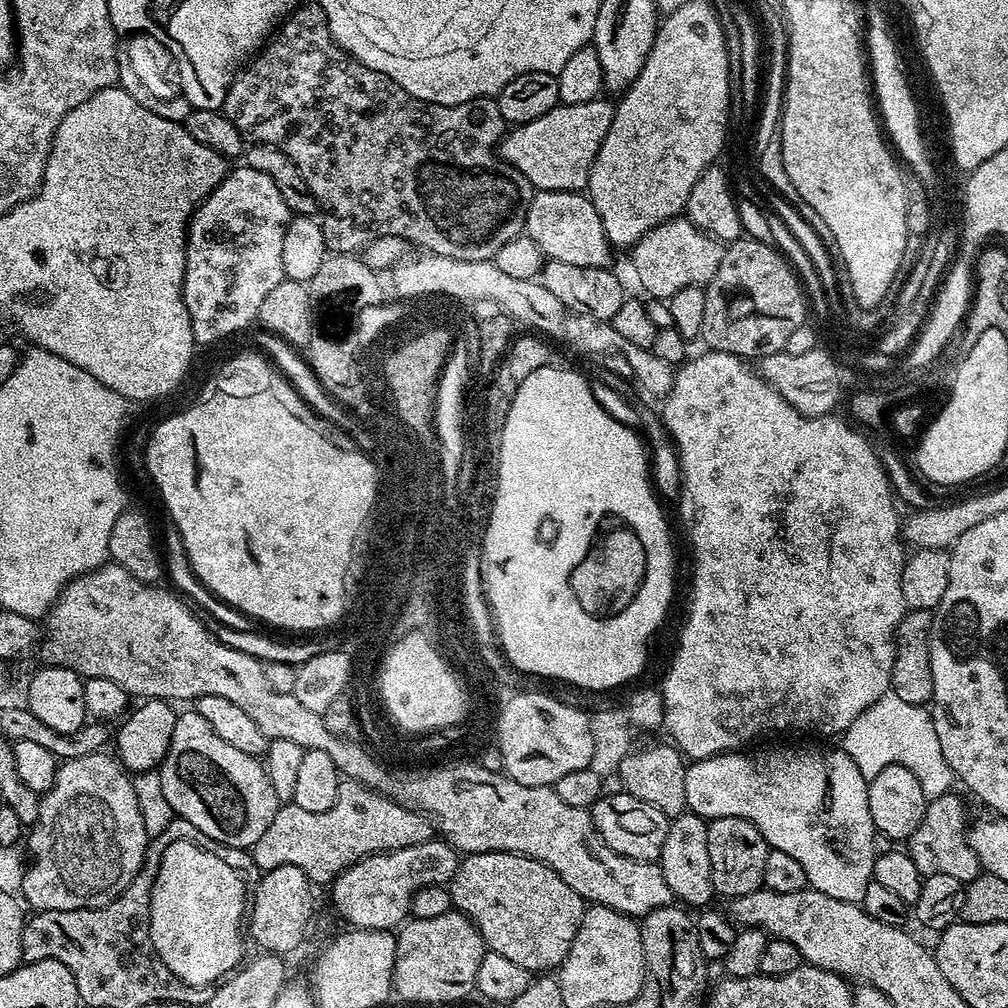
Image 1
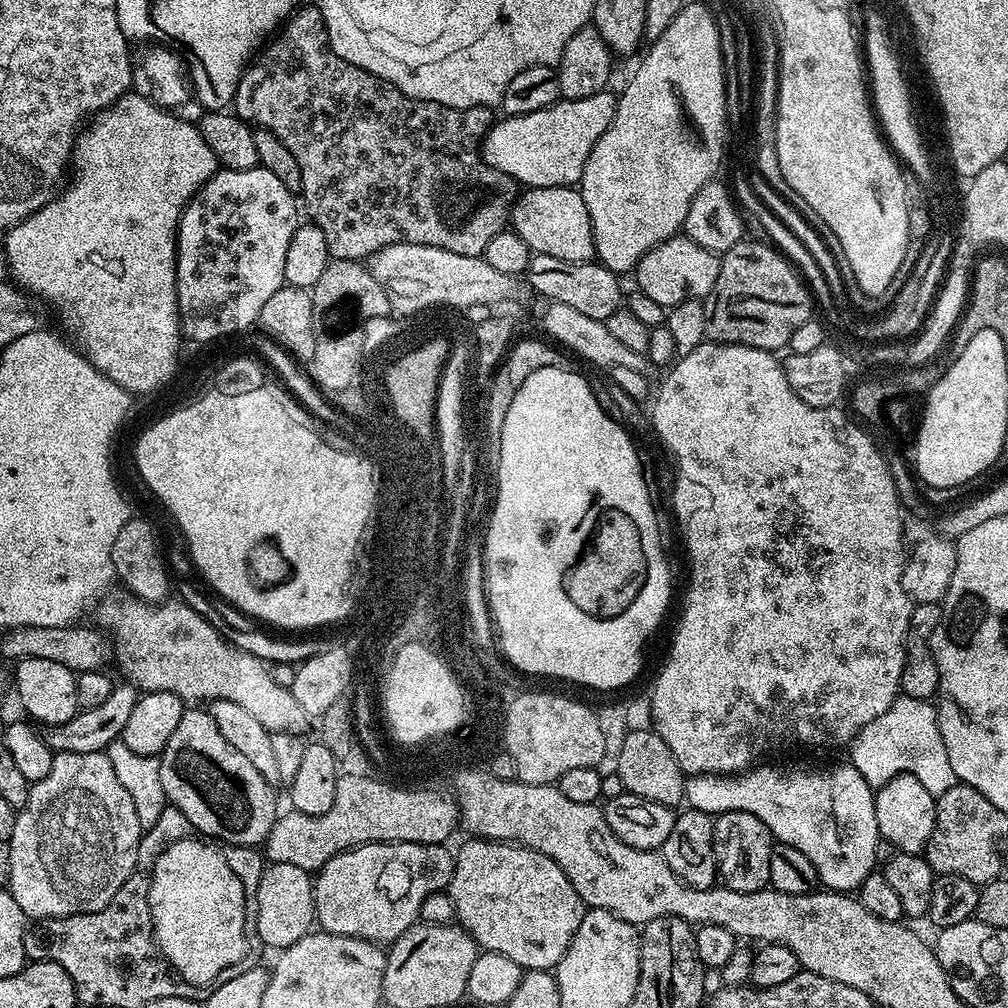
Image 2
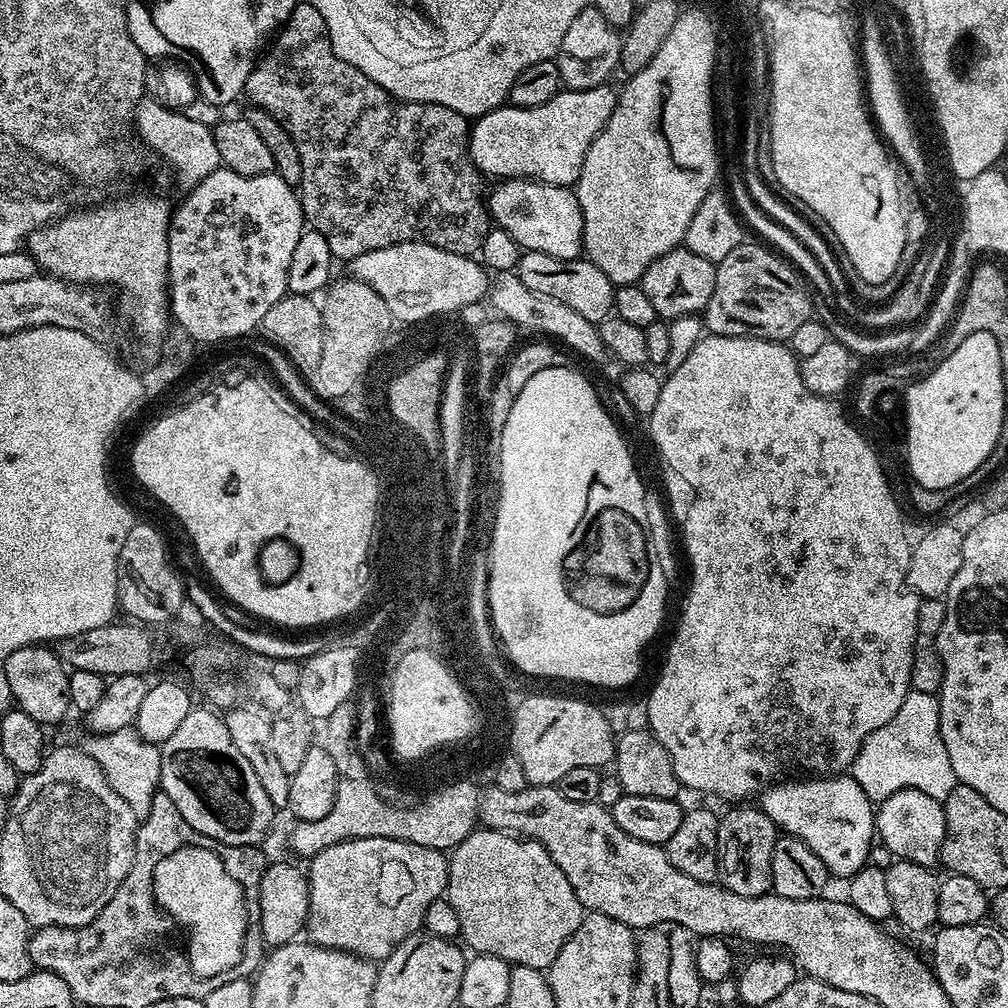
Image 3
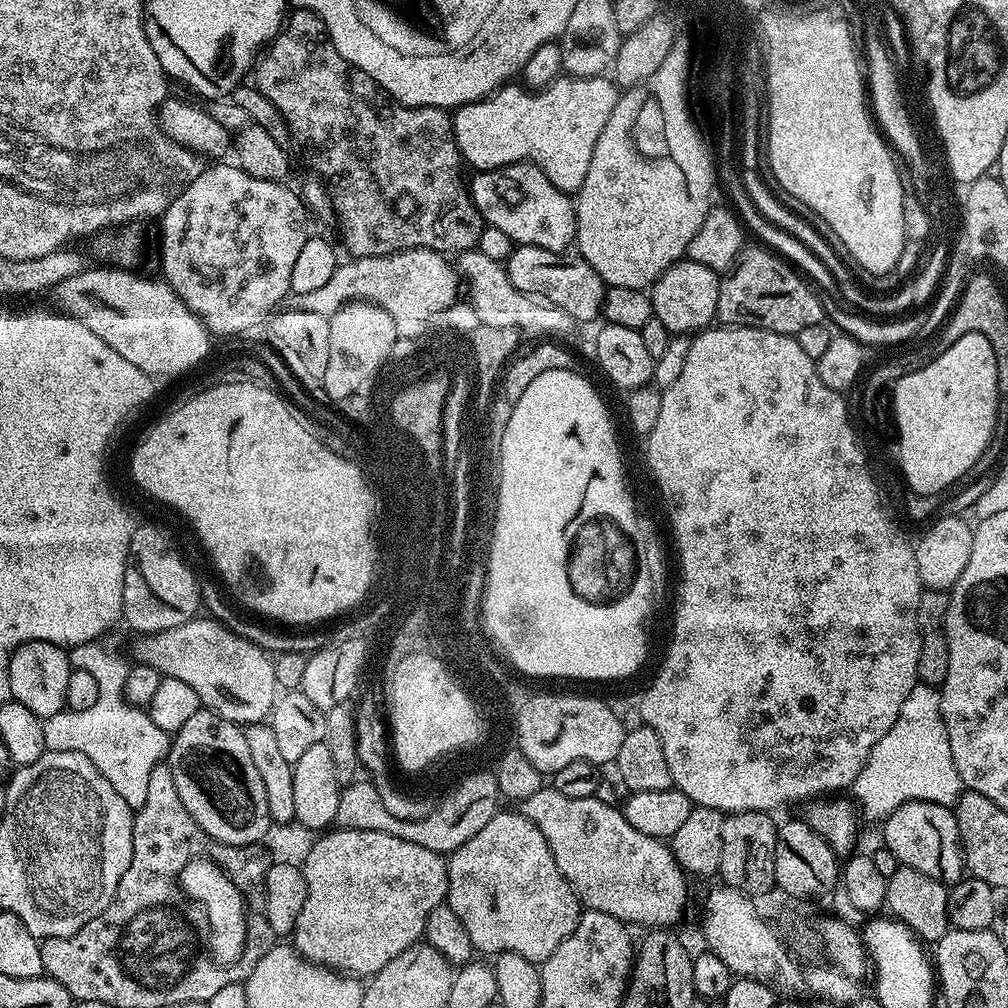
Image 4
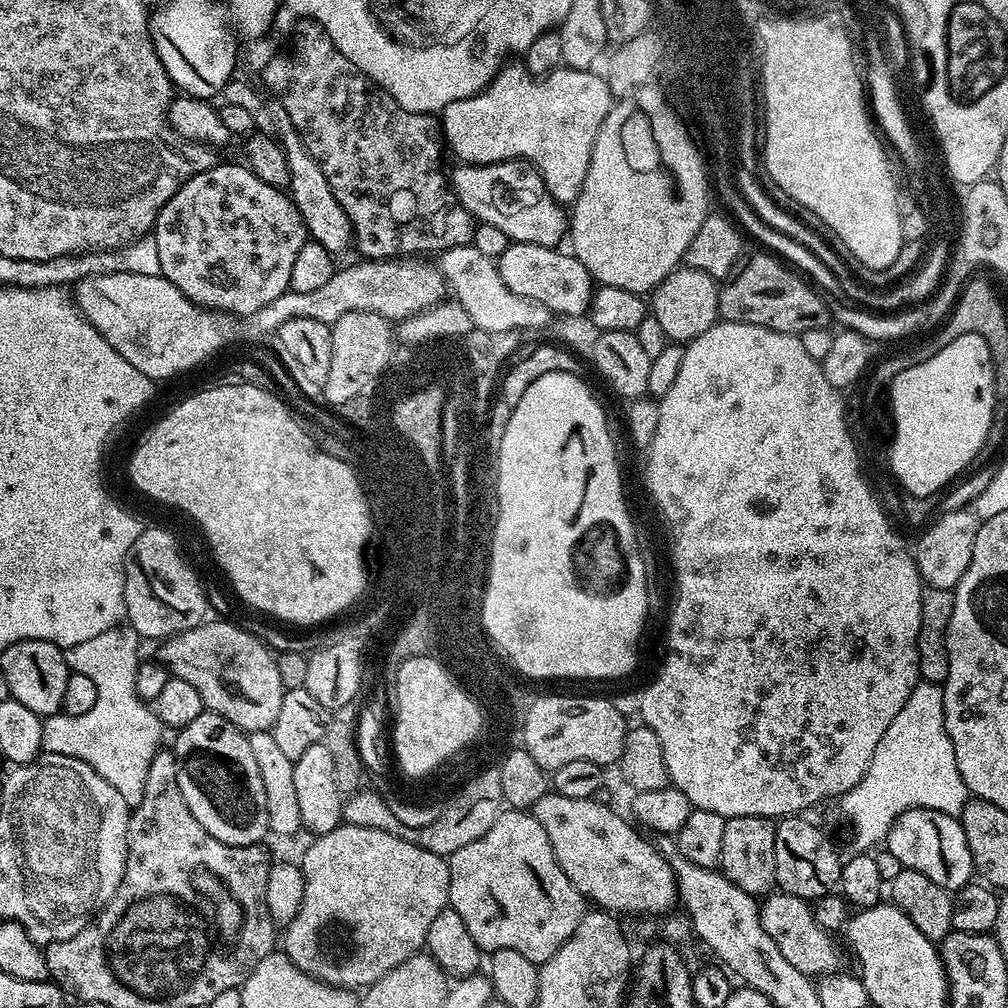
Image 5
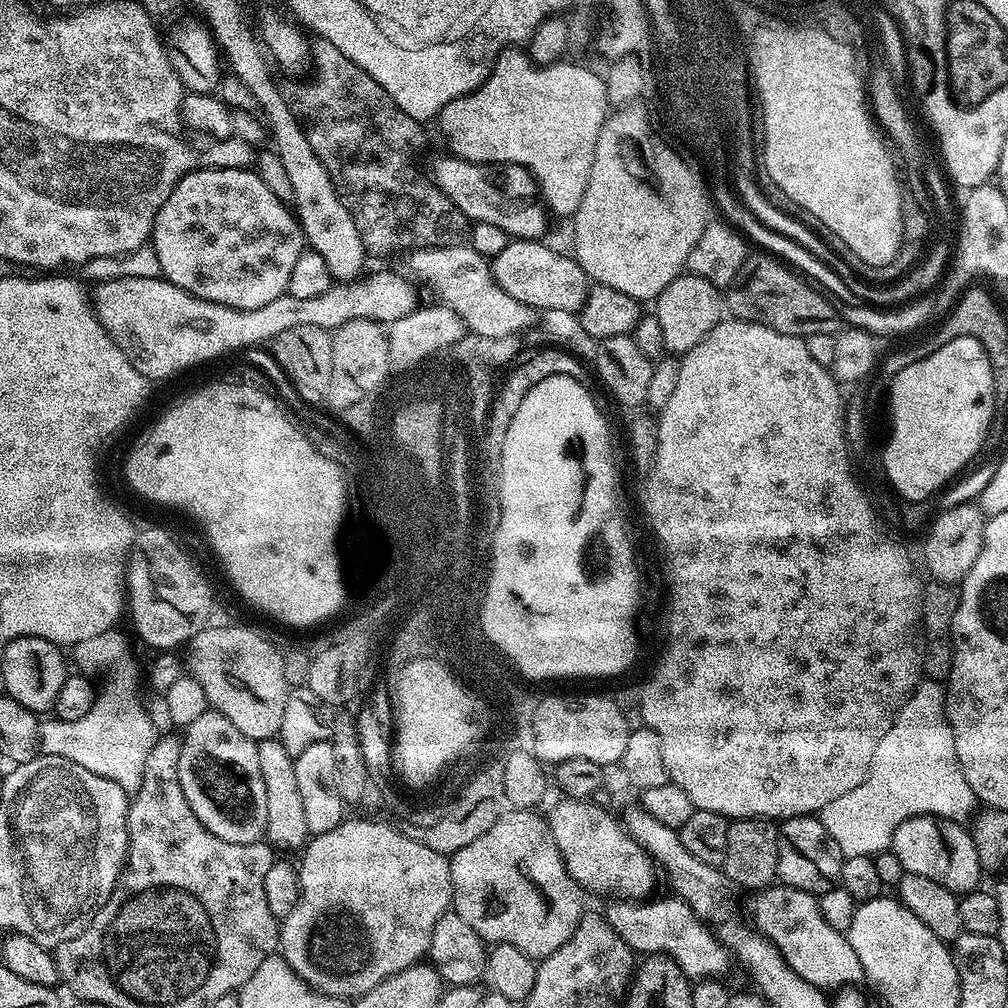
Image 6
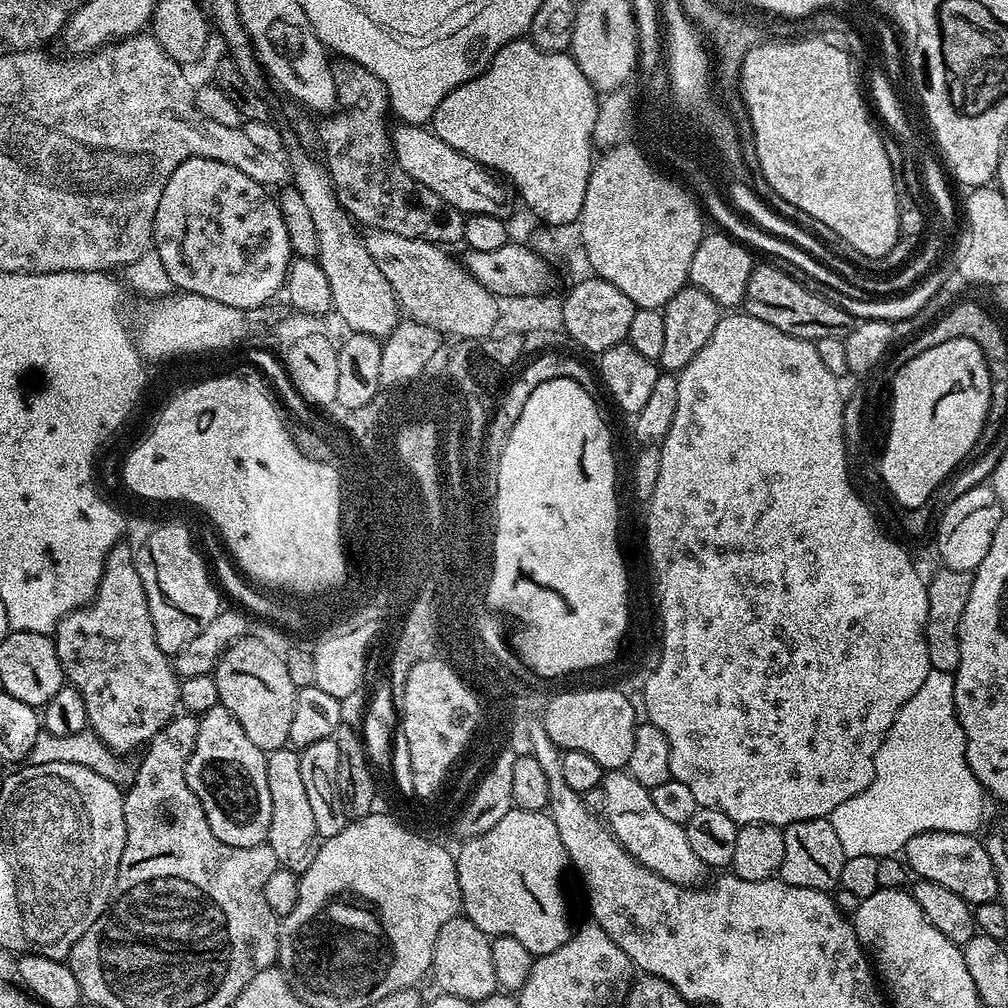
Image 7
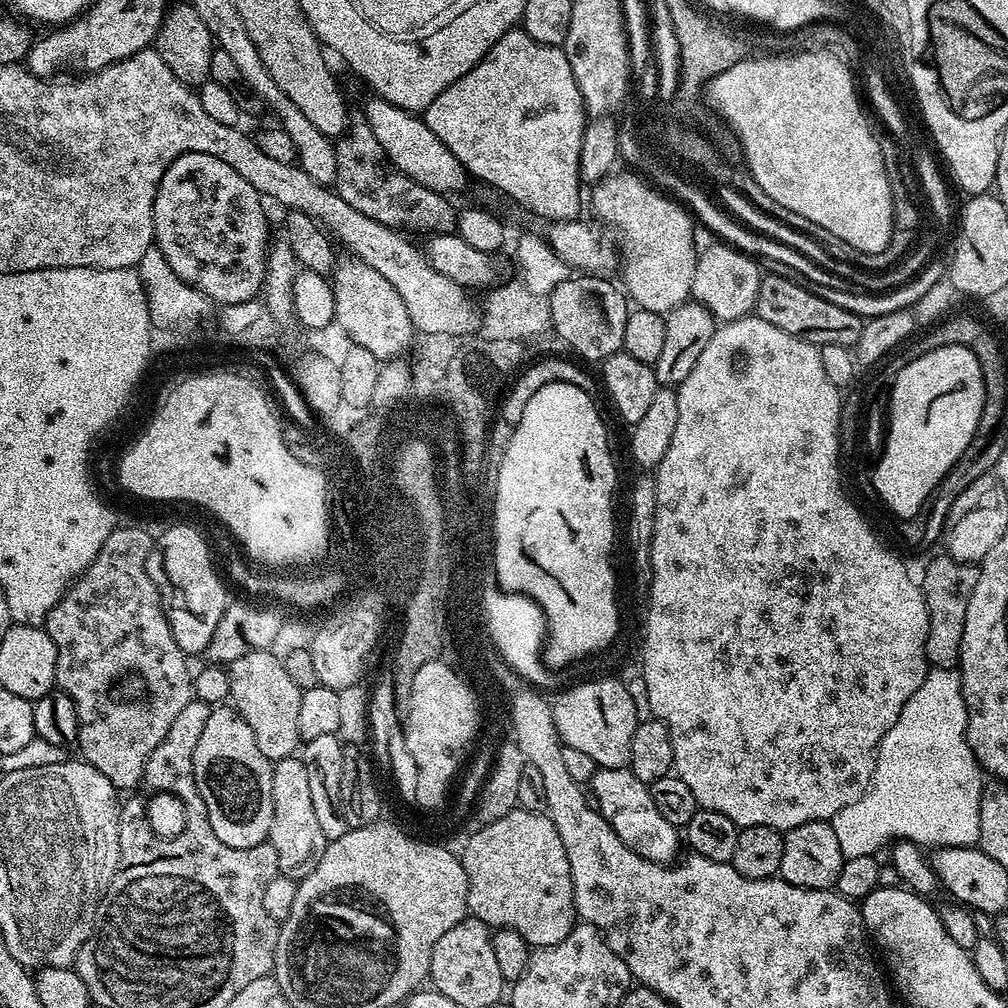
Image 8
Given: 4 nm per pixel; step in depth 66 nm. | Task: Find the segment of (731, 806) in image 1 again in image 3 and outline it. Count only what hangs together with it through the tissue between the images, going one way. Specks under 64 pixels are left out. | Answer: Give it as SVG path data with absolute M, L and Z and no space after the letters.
M852 775L792 778L787 782L776 782L759 793L758 806L776 823L781 833L798 836L806 842L806 846L822 858L833 877L853 876L868 863L868 851L874 843L876 826L874 804L866 798L862 786L858 786Z

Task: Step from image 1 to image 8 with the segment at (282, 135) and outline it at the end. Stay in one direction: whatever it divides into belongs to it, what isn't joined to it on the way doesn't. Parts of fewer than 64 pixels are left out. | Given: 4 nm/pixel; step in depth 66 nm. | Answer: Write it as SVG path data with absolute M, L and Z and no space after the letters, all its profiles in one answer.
M364 122L355 124L335 141L338 158L335 191L346 202L350 202L354 210L366 214L366 218L374 218L374 222L382 222L387 228L407 230L409 233L424 232L423 234L455 232L457 205L452 205L447 195L430 190L402 175L385 158L382 146L378 146L378 138L374 138L368 125Z

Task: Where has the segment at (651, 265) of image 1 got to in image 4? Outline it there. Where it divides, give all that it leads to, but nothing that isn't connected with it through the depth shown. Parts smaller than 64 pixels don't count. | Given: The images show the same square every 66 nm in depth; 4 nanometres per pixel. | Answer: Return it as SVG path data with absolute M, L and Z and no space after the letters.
M681 258L671 264L651 285L652 314L673 334L695 334L716 320L721 277L717 269Z

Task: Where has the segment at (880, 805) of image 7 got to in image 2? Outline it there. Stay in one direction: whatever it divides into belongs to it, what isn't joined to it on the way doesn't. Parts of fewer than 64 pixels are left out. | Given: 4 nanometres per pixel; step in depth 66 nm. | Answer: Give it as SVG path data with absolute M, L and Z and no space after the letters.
M900 694L884 714L879 714L867 726L856 735L856 739L850 745L850 763L866 778L866 782L873 790L881 788L890 778L908 774L918 778L926 790L930 790L932 796L940 796L946 790L950 790L958 783L954 770L950 766L950 758L946 758L946 746L942 742L940 727L936 721L937 705L927 700L915 700L909 696Z

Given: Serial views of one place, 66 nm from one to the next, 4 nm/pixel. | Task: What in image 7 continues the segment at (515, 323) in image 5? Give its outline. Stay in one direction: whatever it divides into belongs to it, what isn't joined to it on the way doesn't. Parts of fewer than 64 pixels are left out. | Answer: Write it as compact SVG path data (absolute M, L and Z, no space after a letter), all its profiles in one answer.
M369 231L364 236L370 258L390 282L396 303L411 319L428 324L448 336L462 339L493 335L497 314L497 297L468 273L459 259L447 256L441 245L431 240L415 240L402 234Z

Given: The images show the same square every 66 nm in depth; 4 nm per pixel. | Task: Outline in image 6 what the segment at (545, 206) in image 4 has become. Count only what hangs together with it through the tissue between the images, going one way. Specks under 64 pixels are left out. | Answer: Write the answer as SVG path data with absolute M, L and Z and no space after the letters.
M455 154L436 156L432 160L432 183L462 210L472 222L494 222L502 226L509 237L522 240L540 240L548 228L549 213L538 199L536 181L517 164L475 164Z

